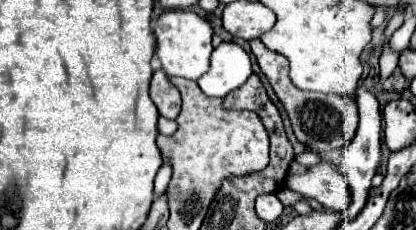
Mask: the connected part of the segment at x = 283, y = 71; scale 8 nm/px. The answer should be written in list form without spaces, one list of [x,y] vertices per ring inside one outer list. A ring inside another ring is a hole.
[[[249,40],[251,52],[257,58],[257,64],[261,68],[261,72],[267,76],[269,84],[273,86],[273,92],[277,94],[277,98],[281,100],[283,108],[289,114],[291,120],[291,128],[295,138],[311,152],[333,152],[333,150],[345,150],[345,146],[353,140],[353,134],[357,130],[357,106],[353,100],[349,98],[341,98],[341,96],[333,96],[333,94],[317,94],[317,92],[303,92],[297,90],[293,86],[293,82],[289,80],[289,62],[283,56],[277,56],[275,52],[267,50],[259,40]]]

